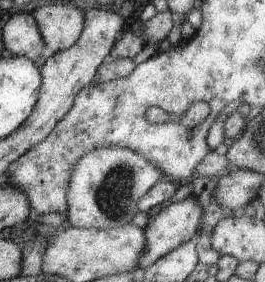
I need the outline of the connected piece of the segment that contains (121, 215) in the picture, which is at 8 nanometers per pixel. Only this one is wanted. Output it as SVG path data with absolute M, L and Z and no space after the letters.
M120 146L96 148L84 154L72 168L67 187L67 218L77 228L108 229L117 228L131 223L131 219L140 212L137 201L152 189L160 180L166 179L165 173L140 152Z

